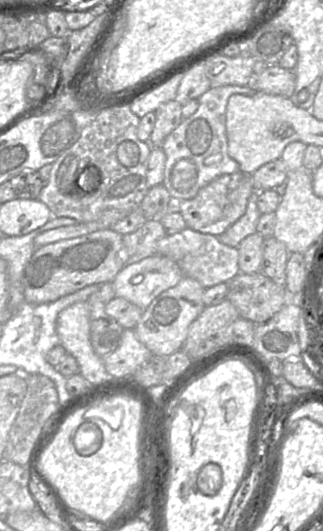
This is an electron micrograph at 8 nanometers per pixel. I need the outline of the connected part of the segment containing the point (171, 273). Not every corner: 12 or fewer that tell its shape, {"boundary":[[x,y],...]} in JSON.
{"boundary":[[155,254],[127,263],[115,295],[145,310],[184,277]]}

